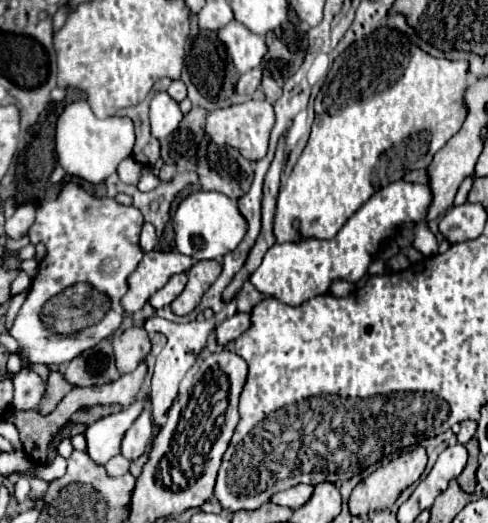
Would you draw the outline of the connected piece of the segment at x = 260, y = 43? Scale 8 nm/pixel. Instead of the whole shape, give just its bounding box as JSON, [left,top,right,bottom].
[219,21,267,73]

